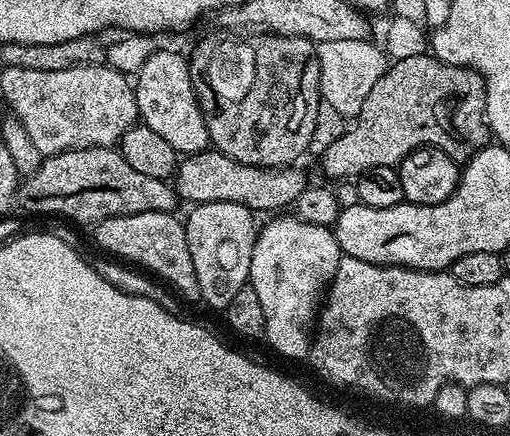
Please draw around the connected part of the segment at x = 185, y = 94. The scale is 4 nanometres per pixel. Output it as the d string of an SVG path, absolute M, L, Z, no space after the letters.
M160 49L152 53L133 79L133 90L142 126L153 129L167 144L183 157L208 150L211 138L205 117L193 89L188 60L175 51Z

